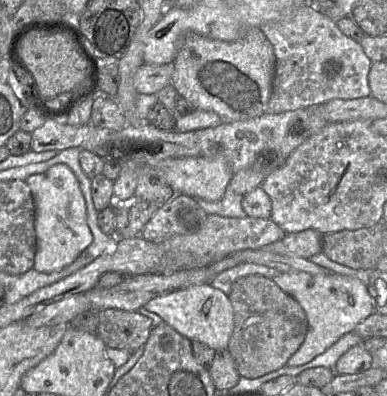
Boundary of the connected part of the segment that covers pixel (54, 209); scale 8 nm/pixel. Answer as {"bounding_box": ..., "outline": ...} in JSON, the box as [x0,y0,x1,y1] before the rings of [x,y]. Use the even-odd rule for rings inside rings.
{"bounding_box":[25,164,93,273],"outline":[[[56,164],[43,173],[30,175],[25,182],[35,203],[37,249],[33,268],[41,273],[61,270],[73,263],[93,241],[79,182],[65,164]]]}

